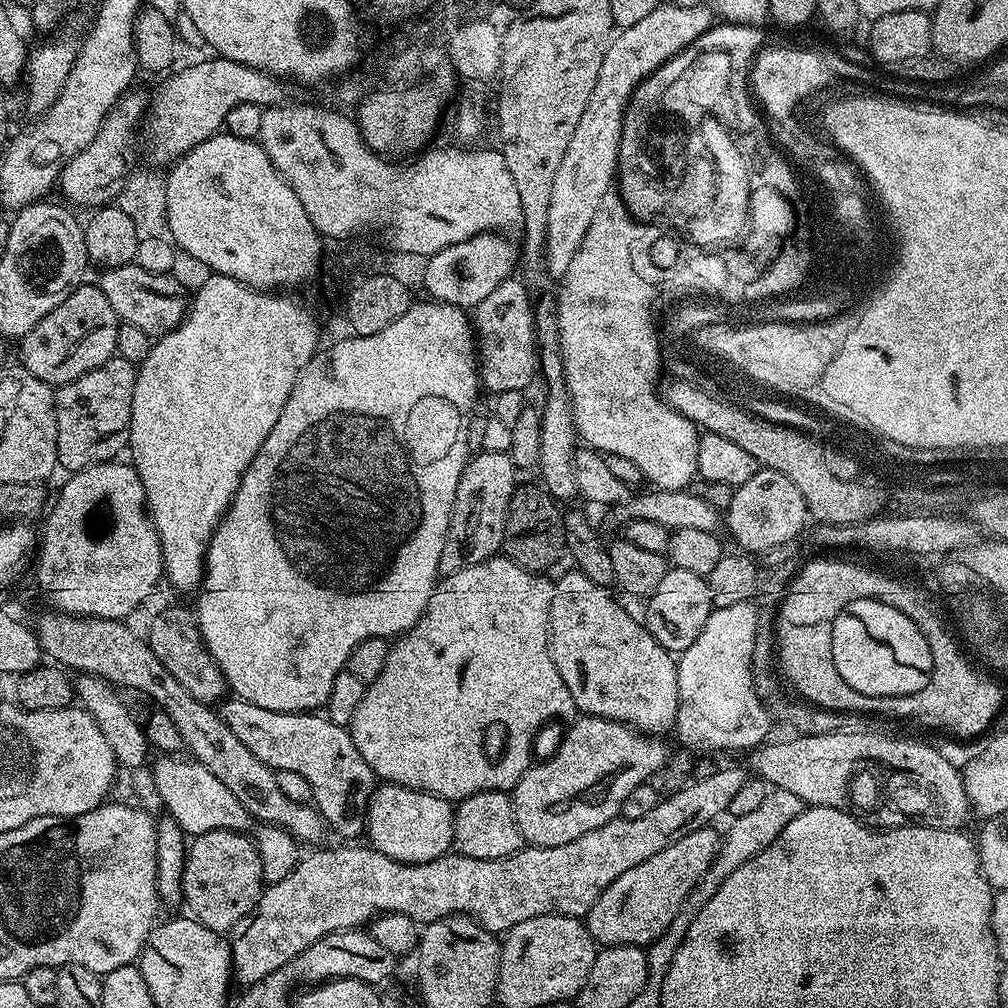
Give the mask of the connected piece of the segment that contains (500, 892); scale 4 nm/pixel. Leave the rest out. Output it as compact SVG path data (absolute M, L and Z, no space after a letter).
M717 767L716 772L707 776L706 778L689 779L689 784L685 788L680 788L677 792L672 792L665 795L658 802L658 806L654 806L654 810L650 810L650 814L644 815L643 818L617 818L606 822L602 826L598 826L598 830L590 830L590 834L582 834L582 838L574 838L574 842L566 842L562 846L550 846L549 848L537 848L535 846L521 847L519 852L506 858L494 858L493 860L479 860L478 858L466 858L459 854L449 854L446 856L439 856L436 860L431 860L425 864L403 864L394 858L390 858L386 854L382 854L377 848L371 846L363 846L364 848L324 848L319 850L312 850L312 853L305 855L294 866L294 870L286 878L282 878L280 882L265 887L264 893L258 898L258 902L254 906L254 910L250 910L250 914L246 914L239 920L230 933L230 943L232 945L232 970L234 973L234 980L237 985L247 986L258 982L262 978L266 978L266 974L274 974L274 970L278 970L282 966L286 966L286 962L293 960L299 952L306 950L314 942L318 942L318 938L325 936L327 932L337 932L343 928L360 928L367 925L369 922L376 919L377 916L386 912L398 912L411 916L417 922L427 922L430 920L441 920L443 916L451 916L453 914L463 914L466 916L473 916L475 920L484 928L497 934L503 934L512 928L518 922L526 922L526 918L538 918L539 916L574 916L577 918L587 917L589 910L594 906L594 902L602 894L602 890L606 890L606 886L610 886L610 882L614 882L614 878L622 878L622 874L626 874L626 870L634 870L634 866L638 866L638 862L646 862L646 858L654 858L654 854L658 854L658 850L666 850L666 846L670 846L674 842L678 842L678 838L682 838L686 834L690 834L699 828L709 827L721 815L722 817L727 813L730 806L730 798L734 798L735 792L742 787L742 785L749 780L750 776L743 767L740 768L723 768Z

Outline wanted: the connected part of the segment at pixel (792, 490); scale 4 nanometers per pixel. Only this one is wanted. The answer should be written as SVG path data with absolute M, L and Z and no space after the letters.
M760 468L753 476L746 478L746 482L735 485L735 492L730 499L730 506L727 508L728 530L733 538L741 544L743 551L748 554L765 554L782 543L790 543L801 535L804 523L809 523L810 513L808 503L802 498L798 486L786 478L786 474L778 474L769 468Z

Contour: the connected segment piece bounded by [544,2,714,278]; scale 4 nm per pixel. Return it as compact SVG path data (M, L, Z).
M661 2L646 18L639 19L634 26L619 29L613 35L602 58L590 102L586 102L586 110L570 137L570 146L566 146L562 166L558 166L558 175L554 178L544 255L544 267L549 277L562 278L566 270L570 270L570 262L574 254L578 254L578 246L582 246L582 238L586 238L586 230L590 230L590 222L598 211L598 202L602 202L617 179L616 159L620 153L622 122L628 99L645 78L654 74L654 70L686 50L686 46L693 44L713 24L712 11L701 4L687 8L674 2Z

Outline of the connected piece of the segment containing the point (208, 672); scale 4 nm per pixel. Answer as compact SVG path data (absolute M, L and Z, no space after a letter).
M164 608L148 624L146 639L150 650L154 650L154 658L190 690L190 694L203 704L215 705L225 699L229 691L228 683L224 680L222 670L212 661L208 647L200 633L200 626L196 623L193 613L184 608Z

